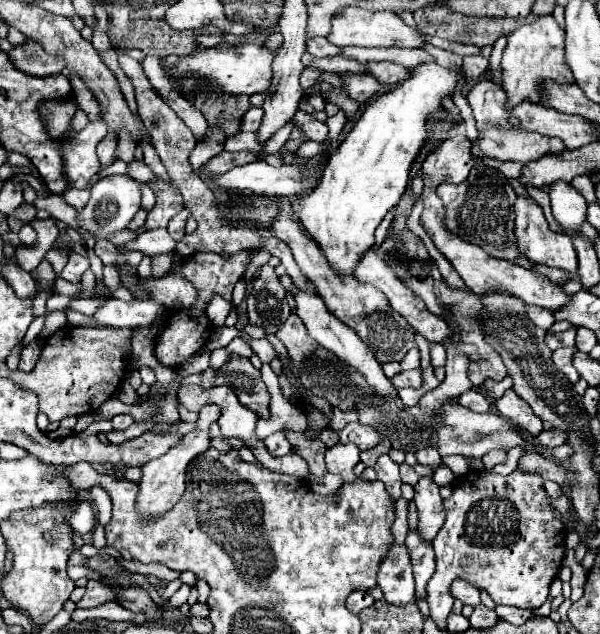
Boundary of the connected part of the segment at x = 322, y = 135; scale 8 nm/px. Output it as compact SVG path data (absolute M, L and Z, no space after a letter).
M301 110L293 116L293 122L295 122L295 124L299 124L299 126L303 128L303 132L305 132L305 138L307 138L307 140L323 142L323 140L327 138L327 124L325 124L325 122L315 120L313 116L309 116L309 114L301 112Z

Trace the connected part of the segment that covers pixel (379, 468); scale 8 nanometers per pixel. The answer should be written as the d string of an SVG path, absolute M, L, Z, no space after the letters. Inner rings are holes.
M387 454L379 456L377 464L375 464L375 472L377 472L377 478L385 484L387 492L391 494L393 500L397 500L401 496L401 476L399 476L399 464L393 462Z

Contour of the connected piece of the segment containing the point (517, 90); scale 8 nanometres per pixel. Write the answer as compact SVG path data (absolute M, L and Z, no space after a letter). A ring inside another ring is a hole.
M541 14L535 22L527 26L519 26L511 32L507 48L501 58L501 72L503 72L503 90L507 92L507 104L517 106L523 100L539 100L539 80L553 78L557 82L571 82L573 75L567 68L565 52L563 52L563 28L555 22L553 14Z

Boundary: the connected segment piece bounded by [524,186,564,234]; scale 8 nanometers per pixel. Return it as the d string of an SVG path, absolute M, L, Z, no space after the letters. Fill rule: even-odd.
M524 186L528 191L529 195L535 200L539 206L541 206L544 216L550 226L550 229L554 232L559 232L564 234L563 229L559 224L556 222L552 215L551 205L550 205L550 198L548 193L540 188L533 188L533 186Z

